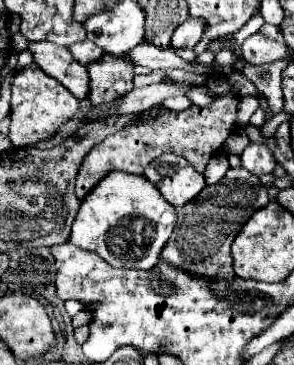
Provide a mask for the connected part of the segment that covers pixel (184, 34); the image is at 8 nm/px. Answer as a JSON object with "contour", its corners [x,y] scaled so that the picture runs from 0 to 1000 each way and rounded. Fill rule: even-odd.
{"contour":[[[636,47],[588,90],[582,123],[595,134],[656,134],[697,96],[704,58],[684,47]]]}

